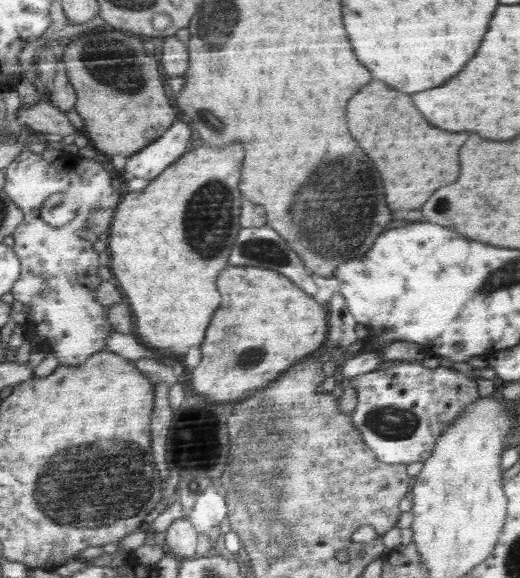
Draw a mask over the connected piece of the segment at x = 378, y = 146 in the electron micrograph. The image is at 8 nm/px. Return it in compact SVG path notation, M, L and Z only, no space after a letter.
M375 80L367 84L367 88L363 88L355 100L351 100L347 116L351 116L351 132L357 132L351 136L363 144L363 150L367 156L371 156L371 160L375 160L375 164L379 164L379 172L383 172L383 180L387 180L387 204L391 204L391 210L421 208L437 188L453 184L457 180L459 148L469 138L469 132L453 134L431 126L413 106L407 94Z

